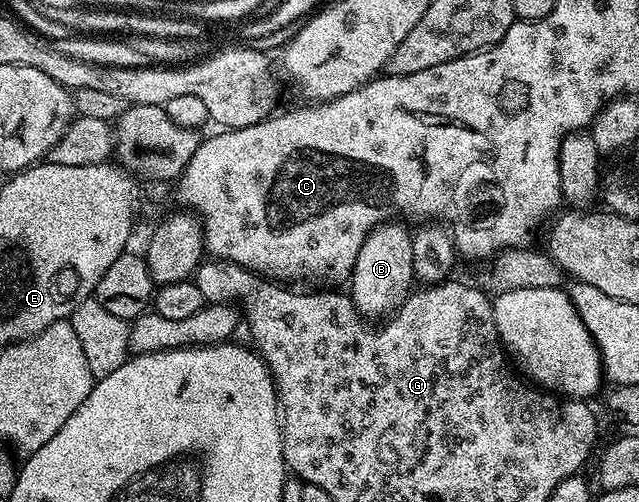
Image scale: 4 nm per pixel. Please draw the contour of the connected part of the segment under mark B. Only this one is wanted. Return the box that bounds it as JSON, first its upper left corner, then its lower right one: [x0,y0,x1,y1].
[351,223,415,319]

